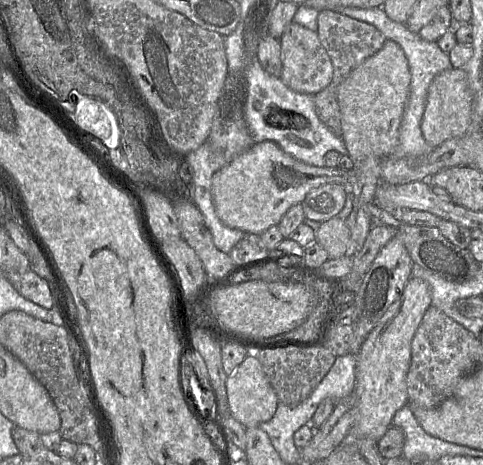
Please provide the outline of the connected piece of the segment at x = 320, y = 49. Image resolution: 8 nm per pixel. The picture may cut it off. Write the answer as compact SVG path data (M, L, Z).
M292 22L282 34L280 44L283 64L281 79L287 87L298 93L316 94L330 84L333 65L315 31Z

